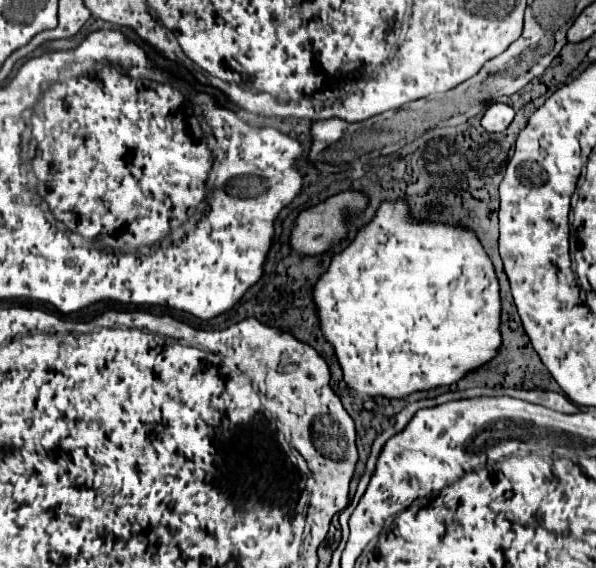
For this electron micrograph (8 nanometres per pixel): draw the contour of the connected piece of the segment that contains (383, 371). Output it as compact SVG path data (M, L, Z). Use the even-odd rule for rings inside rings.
M385 202L379 206L375 218L369 226L363 226L353 240L349 248L345 248L341 254L335 254L331 260L329 270L321 276L321 280L315 286L313 292L317 312L321 318L321 330L325 338L333 344L335 354L339 358L339 364L343 368L343 378L347 386L357 390L365 396L385 396L385 398L403 398L417 390L429 390L435 386L449 386L463 378L469 370L475 370L489 362L497 348L501 346L501 334L499 334L499 316L501 316L501 298L499 298L499 282L493 270L493 264L489 256L485 254L483 246L479 244L477 236L461 226L443 226L443 224L417 224L411 220L405 212L405 204L401 202Z

